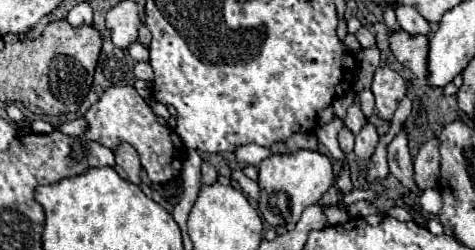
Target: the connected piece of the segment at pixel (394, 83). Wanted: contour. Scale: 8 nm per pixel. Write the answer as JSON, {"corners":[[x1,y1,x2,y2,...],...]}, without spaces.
{"corners":[[378,67,372,81,372,93,376,97,374,113,390,123,400,99,406,95,406,81,396,71,388,67]]}

